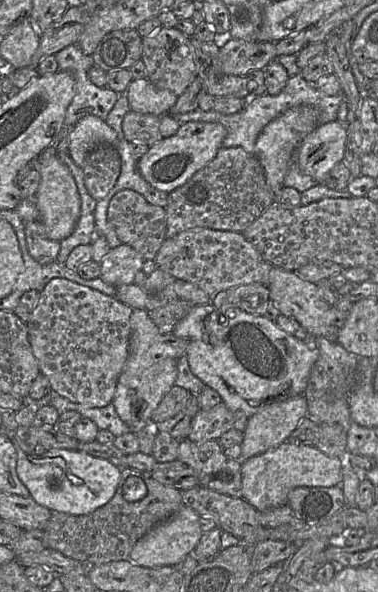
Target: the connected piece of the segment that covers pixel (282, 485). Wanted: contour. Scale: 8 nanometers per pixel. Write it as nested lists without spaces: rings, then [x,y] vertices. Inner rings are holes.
[[[285,441],[241,464],[242,498],[257,511],[264,511],[287,504],[290,491],[296,487],[338,486],[342,479],[343,460],[340,457],[329,457],[315,446]]]

